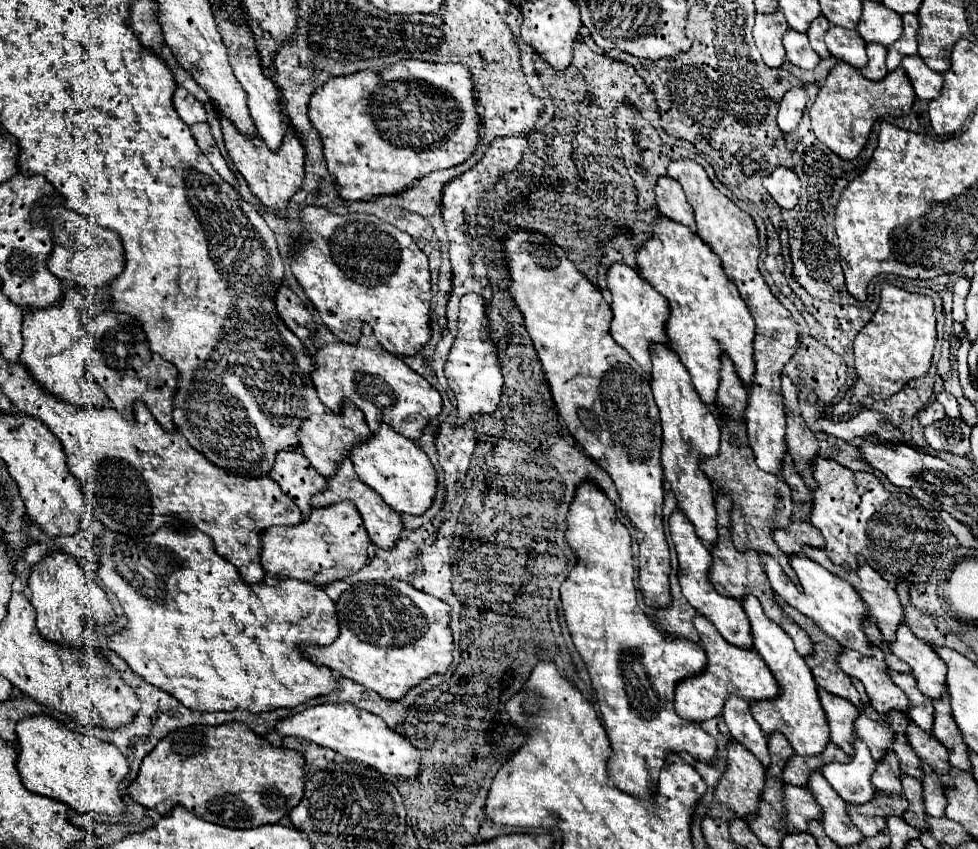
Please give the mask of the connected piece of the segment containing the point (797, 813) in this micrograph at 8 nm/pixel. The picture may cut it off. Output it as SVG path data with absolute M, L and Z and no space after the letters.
M783 786L783 808L789 832L807 832L809 820L821 818L821 808L805 786Z

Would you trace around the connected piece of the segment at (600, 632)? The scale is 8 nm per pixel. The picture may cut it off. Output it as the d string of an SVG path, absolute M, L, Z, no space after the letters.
M593 480L581 482L575 490L575 498L569 504L567 512L565 540L577 554L577 564L569 572L567 580L561 584L561 602L573 644L591 676L599 712L605 722L605 732L611 742L611 758L607 760L607 770L617 788L631 792L639 800L651 802L667 752L689 752L695 760L703 762L711 762L715 756L715 740L705 730L701 730L699 724L683 720L671 704L675 684L687 676L701 672L707 664L707 658L699 644L687 638L663 634L663 630L657 628L651 618L645 616L637 606L629 530L617 520L615 504L601 488L597 488Z

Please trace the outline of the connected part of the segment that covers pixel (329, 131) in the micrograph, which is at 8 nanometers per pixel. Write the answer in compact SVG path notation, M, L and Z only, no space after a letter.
M401 60L401 62L389 66L381 72L363 70L363 72L357 72L357 74L341 76L337 80L327 80L323 86L319 86L315 90L315 94L311 94L309 120L321 136L323 154L325 154L325 160L327 160L329 174L333 176L335 186L339 188L337 194L347 202L365 200L365 198L369 198L369 192L405 192L415 180L427 176L429 172L451 168L451 166L457 166L463 160L467 160L473 154L475 144L479 140L479 116L475 112L475 92L473 92L471 74L465 66L459 66L459 64L433 64L433 62L419 62L419 60Z

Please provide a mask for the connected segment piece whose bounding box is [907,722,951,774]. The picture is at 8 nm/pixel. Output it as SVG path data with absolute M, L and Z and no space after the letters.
M909 722L907 726L907 740L911 744L911 748L917 752L917 756L927 762L931 768L935 768L937 772L949 772L949 760L947 760L947 752L945 746L939 744L939 740L931 734L931 732L923 732L917 724Z

